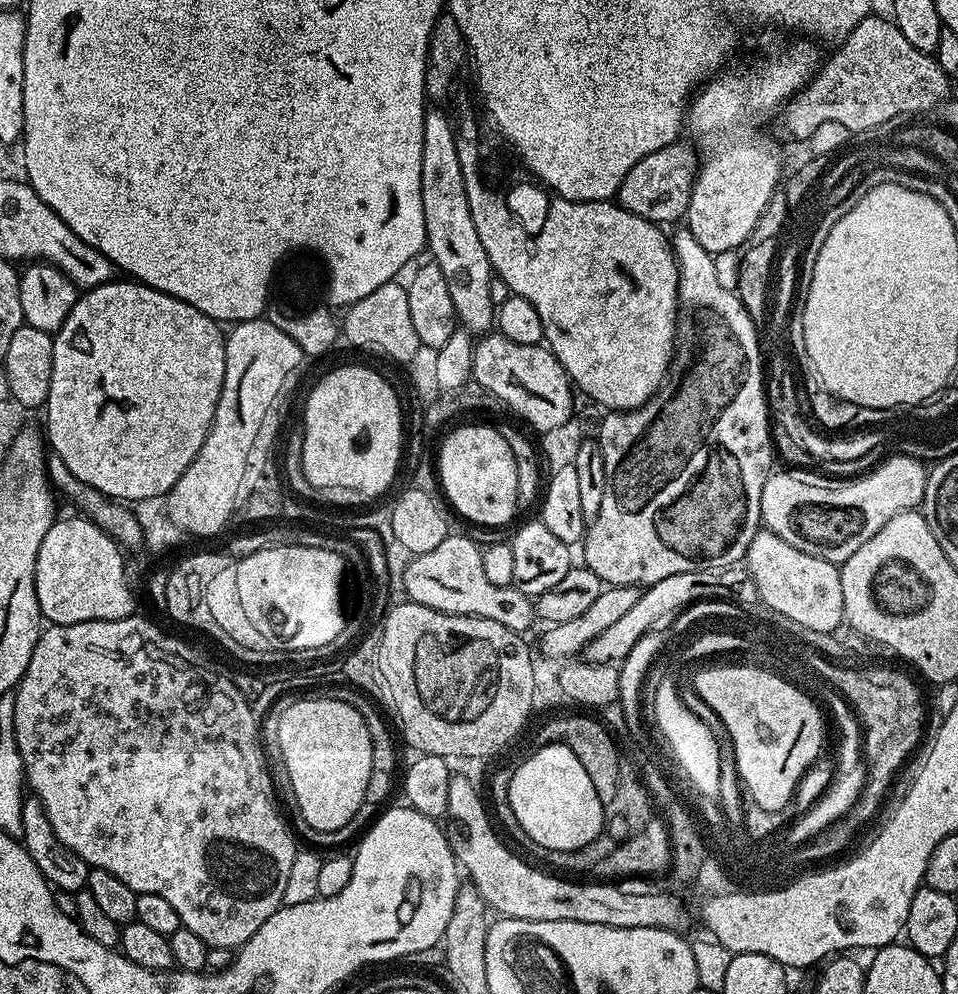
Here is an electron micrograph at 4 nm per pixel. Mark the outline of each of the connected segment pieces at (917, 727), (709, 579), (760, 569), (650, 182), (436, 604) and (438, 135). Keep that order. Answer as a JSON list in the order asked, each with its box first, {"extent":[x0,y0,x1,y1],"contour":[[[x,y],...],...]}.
[{"extent":[821,658,924,781],"contour":[[[827,658],[821,665],[821,672],[824,672],[825,676],[832,677],[832,680],[856,701],[854,713],[862,729],[862,738],[870,738],[870,744],[862,746],[880,746],[882,750],[880,754],[886,754],[886,776],[895,781],[898,773],[905,767],[904,759],[915,750],[916,743],[924,732],[924,700],[920,697],[920,688],[906,673],[899,672],[896,668],[884,668],[888,666],[843,668],[843,666],[845,666],[843,663],[833,662]]]},{"extent":[582,574,731,664],"contour":[[[670,574],[669,577],[657,580],[653,584],[647,585],[641,591],[638,602],[634,602],[634,607],[630,609],[630,614],[625,614],[623,618],[618,618],[614,626],[609,626],[598,634],[584,647],[582,656],[589,664],[612,664],[621,662],[634,649],[634,644],[643,635],[653,629],[667,629],[677,615],[693,601],[703,600],[723,600],[731,601],[728,595],[728,584],[720,580],[720,576],[685,576],[684,574]]]},{"extent":[746,530,844,632],"contour":[[[760,530],[750,542],[746,557],[747,575],[756,586],[755,595],[767,611],[777,611],[793,622],[811,630],[832,632],[844,620],[842,578],[837,565],[814,558],[802,550],[794,550],[790,542],[782,542],[778,534]]]},{"extent":[615,142,698,226],"contour":[[[677,142],[662,146],[662,150],[654,150],[654,154],[646,154],[646,158],[639,160],[628,171],[626,178],[622,178],[620,188],[615,194],[620,207],[657,226],[669,226],[672,223],[675,225],[683,221],[688,214],[698,171],[698,152],[693,145],[692,148],[688,144]]]},{"extent":[402,534,537,633],"contour":[[[449,534],[442,542],[442,546],[434,546],[421,556],[414,556],[402,577],[404,592],[409,601],[413,604],[430,606],[439,612],[449,612],[451,616],[477,616],[478,618],[490,618],[490,622],[498,622],[506,626],[514,633],[527,633],[527,628],[531,624],[537,623],[536,606],[533,597],[522,594],[516,588],[511,586],[494,586],[490,578],[486,578],[486,570],[482,570],[481,549],[476,548],[476,544],[468,536],[456,536]]]},{"extent":[422,107,497,334],"contour":[[[429,107],[424,114],[422,126],[422,214],[426,226],[427,251],[432,251],[431,259],[446,274],[446,286],[450,286],[450,298],[454,302],[456,318],[461,329],[471,334],[488,334],[496,323],[497,305],[490,302],[490,282],[493,278],[492,263],[488,261],[486,246],[478,239],[474,230],[474,218],[470,218],[470,202],[466,198],[466,182],[462,166],[458,162],[456,129],[453,121],[440,108]]]}]

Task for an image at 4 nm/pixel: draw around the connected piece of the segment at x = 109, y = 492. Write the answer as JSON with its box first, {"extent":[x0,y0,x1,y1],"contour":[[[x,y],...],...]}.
{"extent":[46,278,226,502],"contour":[[[117,278],[110,284],[89,288],[83,294],[77,295],[76,305],[72,307],[69,316],[63,322],[60,331],[55,333],[52,341],[54,366],[50,374],[50,394],[46,405],[47,443],[51,451],[56,452],[58,458],[62,458],[62,462],[66,462],[70,474],[94,486],[94,490],[98,490],[103,496],[111,496],[112,499],[121,502],[152,500],[155,496],[167,497],[174,482],[178,482],[178,478],[186,474],[190,462],[194,462],[198,450],[202,450],[202,442],[210,430],[214,410],[218,406],[218,398],[226,374],[226,354],[224,353],[226,336],[223,331],[220,333],[220,328],[221,325],[206,314],[202,314],[202,310],[194,310],[194,306],[131,278]]]}

